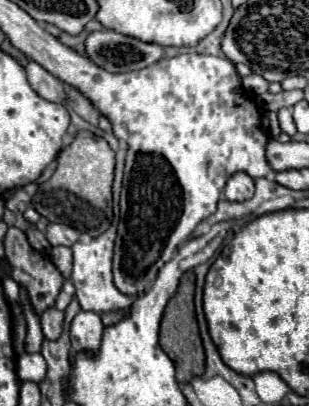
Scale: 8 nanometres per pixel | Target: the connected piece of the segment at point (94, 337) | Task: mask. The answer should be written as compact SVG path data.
M80 311L70 329L70 341L74 351L96 351L100 347L100 335L104 333L104 325L98 313Z

